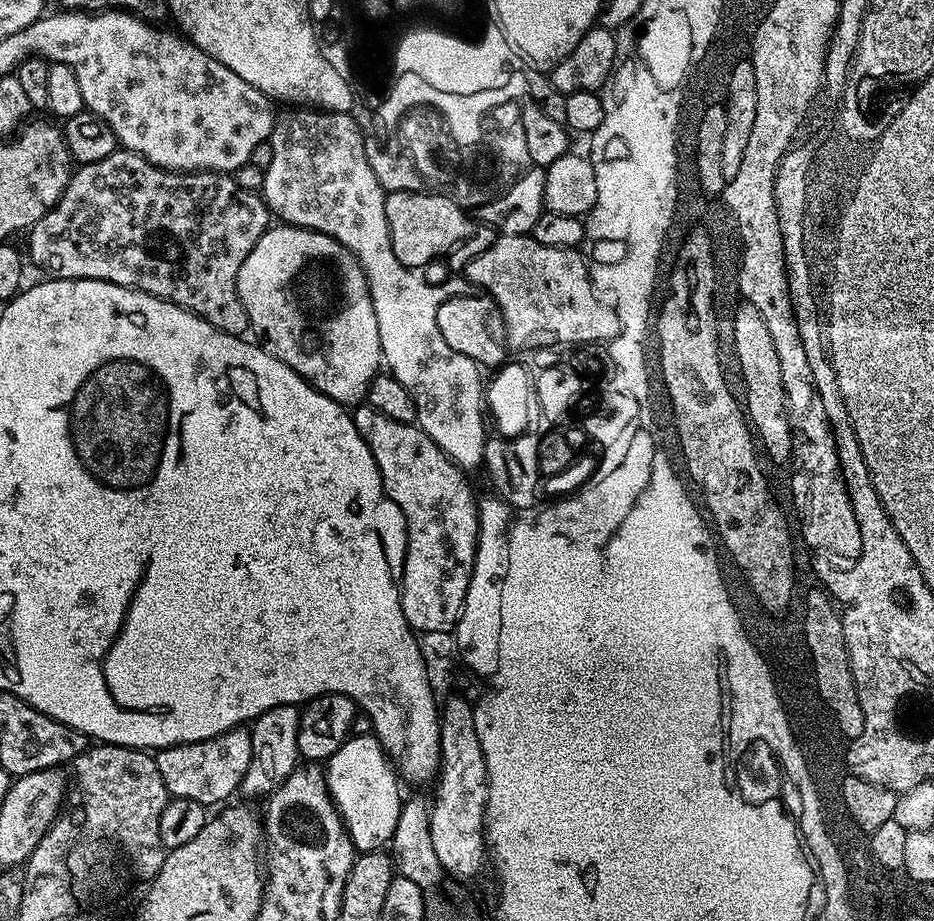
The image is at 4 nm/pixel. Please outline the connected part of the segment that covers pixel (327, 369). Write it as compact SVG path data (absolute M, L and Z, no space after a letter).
M283 222L277 223L275 226L269 226L262 234L262 238L258 238L254 250L250 250L250 254L246 254L246 262L242 262L242 270L238 270L236 289L242 306L246 306L248 327L255 343L259 344L274 358L286 362L286 366L290 366L290 370L297 372L307 384L317 388L322 394L334 398L342 405L355 406L367 397L368 387L382 368L378 318L374 318L374 302L370 298L370 286L366 282L362 266L356 261L354 254L350 250L346 250L346 246L342 246L342 242L338 242L332 236L327 236L323 231L315 232L309 228L296 228L292 224Z

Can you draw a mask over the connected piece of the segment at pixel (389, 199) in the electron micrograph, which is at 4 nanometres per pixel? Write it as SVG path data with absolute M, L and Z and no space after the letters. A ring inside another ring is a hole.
M427 190L423 192L389 192L385 195L386 202L386 222L390 226L390 242L394 246L394 254L398 262L402 262L413 270L423 269L423 264L428 264L431 260L445 260L452 270L463 269L482 250L492 247L494 239L493 229L484 223L479 222L475 215L468 216L463 207L448 194L437 194Z

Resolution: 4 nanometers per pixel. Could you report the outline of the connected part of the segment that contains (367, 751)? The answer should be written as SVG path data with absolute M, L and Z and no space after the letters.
M375 734L356 735L349 735L344 745L326 762L328 792L353 849L357 853L379 852L391 845L394 826L398 826L402 780Z

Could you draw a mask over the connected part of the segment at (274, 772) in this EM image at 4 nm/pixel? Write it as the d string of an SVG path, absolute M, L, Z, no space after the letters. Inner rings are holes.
M283 704L264 711L250 726L251 756L247 772L243 775L238 792L246 800L267 797L289 777L298 766L300 755L297 750L297 734L301 709L294 704Z

